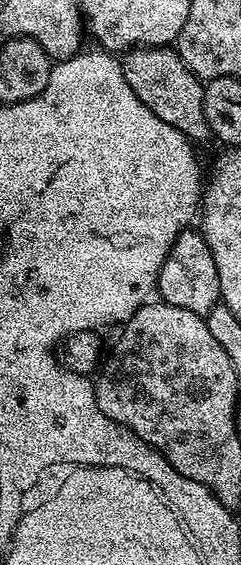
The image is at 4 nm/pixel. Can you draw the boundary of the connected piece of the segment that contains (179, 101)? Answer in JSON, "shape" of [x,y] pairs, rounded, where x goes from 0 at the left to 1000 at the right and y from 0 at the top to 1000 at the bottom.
{"shape":[[[718,81],[552,85],[519,92],[502,115],[515,143],[531,143],[531,150],[548,150],[548,165],[564,165],[564,172],[581,172],[581,179],[598,179],[598,186],[614,186],[614,193],[631,193],[631,200],[647,200],[647,207],[664,207],[664,214],[697,214],[697,221],[714,221],[714,228],[747,228],[747,235],[763,235],[772,244],[793,250],[876,244],[867,221],[855,219],[846,204],[851,152],[842,142],[793,129],[780,115],[743,101]]]}

